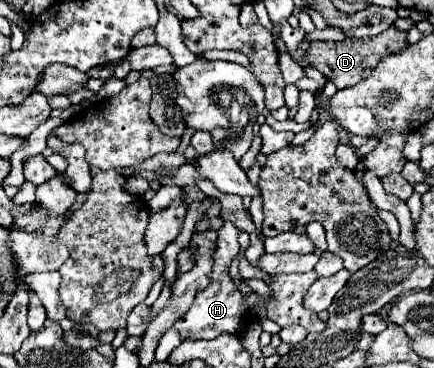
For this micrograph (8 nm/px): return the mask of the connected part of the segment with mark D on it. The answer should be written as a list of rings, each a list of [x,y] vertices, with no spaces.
[[[391,26],[385,32],[381,32],[377,36],[367,36],[367,38],[345,38],[341,42],[313,40],[313,42],[309,42],[309,50],[305,56],[307,56],[309,64],[315,70],[319,70],[327,80],[335,82],[337,88],[349,88],[353,84],[369,78],[369,74],[375,70],[375,66],[377,66],[377,62],[381,62],[381,58],[385,58],[389,54],[397,54],[397,52],[405,50],[407,46],[409,46],[407,32]]]

